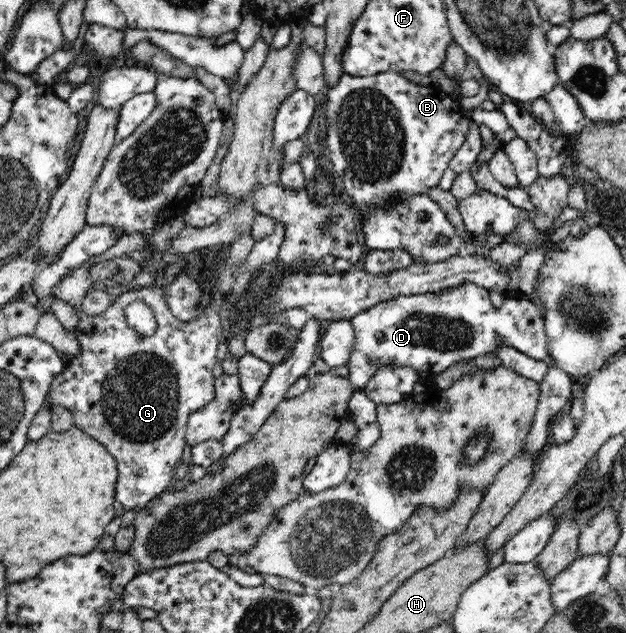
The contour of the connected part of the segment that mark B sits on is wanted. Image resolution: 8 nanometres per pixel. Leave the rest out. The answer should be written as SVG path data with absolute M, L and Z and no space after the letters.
M401 72L376 73L367 77L343 74L333 87L327 88L325 94L325 142L333 164L333 176L339 175L345 193L353 199L360 225L371 217L371 211L385 211L395 200L425 195L431 187L438 186L449 163L465 143L471 123L459 99L438 86L421 86L405 78Z

